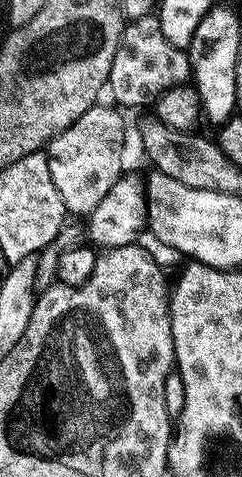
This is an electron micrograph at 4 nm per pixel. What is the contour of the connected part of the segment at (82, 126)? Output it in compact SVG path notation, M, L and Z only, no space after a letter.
M96 105L81 113L69 129L61 132L45 148L53 185L57 185L57 193L61 193L61 201L72 216L90 216L124 174L123 119L114 106L103 106Z

